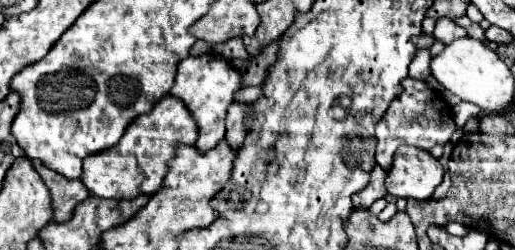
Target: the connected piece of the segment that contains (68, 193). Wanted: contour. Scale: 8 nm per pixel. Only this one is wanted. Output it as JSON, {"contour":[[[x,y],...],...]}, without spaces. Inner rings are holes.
{"contour":[[[31,161],[31,163],[51,193],[53,219],[57,223],[69,221],[75,205],[89,197],[87,189],[81,185],[79,179],[65,179],[57,171],[51,171],[45,165],[41,165],[41,161]]]}

